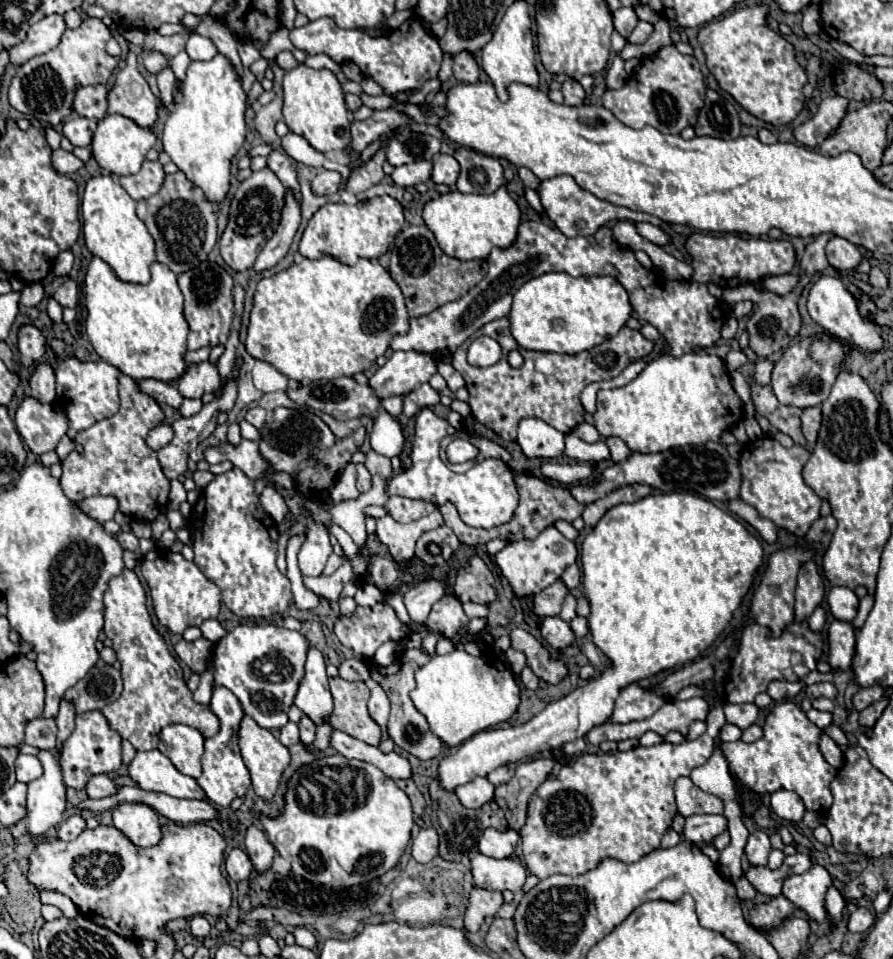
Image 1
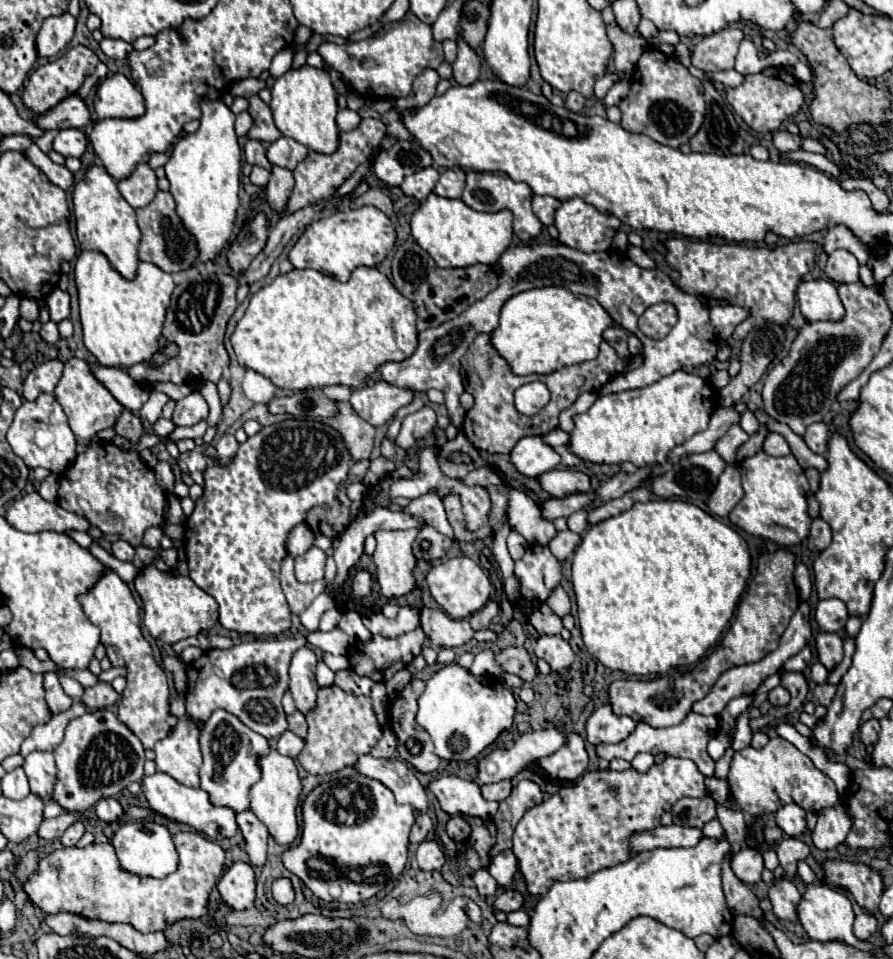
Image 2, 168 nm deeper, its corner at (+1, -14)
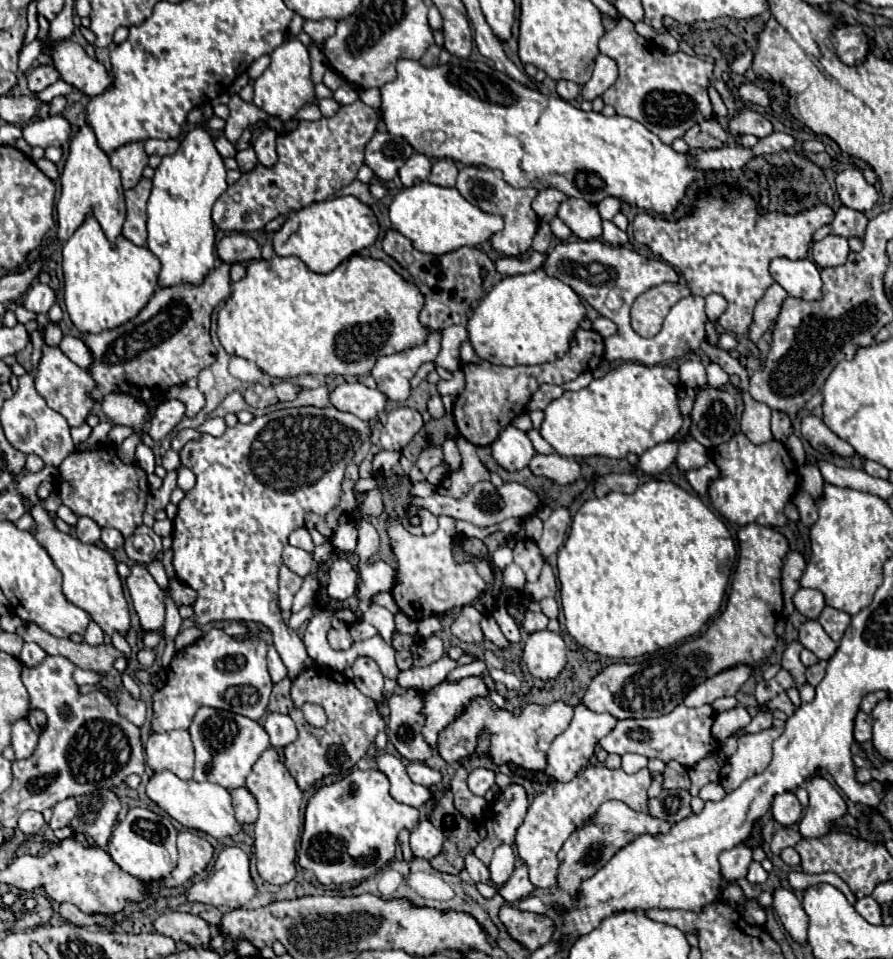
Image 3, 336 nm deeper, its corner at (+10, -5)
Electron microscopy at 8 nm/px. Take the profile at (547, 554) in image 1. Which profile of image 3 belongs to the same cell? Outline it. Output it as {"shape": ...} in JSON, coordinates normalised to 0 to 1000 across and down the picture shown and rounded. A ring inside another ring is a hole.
{"shape":[[[589,560],[580,562],[578,572],[576,572],[576,587],[582,589],[585,595],[589,597],[589,604],[594,608],[598,608],[605,602],[605,595],[607,595],[607,589],[609,589],[600,564],[589,562]]]}

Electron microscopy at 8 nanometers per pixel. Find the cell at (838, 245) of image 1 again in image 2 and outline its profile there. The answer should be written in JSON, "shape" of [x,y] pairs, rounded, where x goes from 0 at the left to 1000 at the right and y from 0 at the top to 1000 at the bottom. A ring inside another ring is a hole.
{"shape":[[[935,261],[926,269],[924,288],[935,296],[953,296],[962,292],[962,275],[948,261]]]}

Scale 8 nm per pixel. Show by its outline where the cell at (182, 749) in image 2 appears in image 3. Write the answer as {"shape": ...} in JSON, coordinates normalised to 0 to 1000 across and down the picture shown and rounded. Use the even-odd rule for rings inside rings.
{"shape":[[[211,762],[170,764],[163,773],[163,796],[172,806],[193,804],[202,812],[215,812],[217,779]]]}

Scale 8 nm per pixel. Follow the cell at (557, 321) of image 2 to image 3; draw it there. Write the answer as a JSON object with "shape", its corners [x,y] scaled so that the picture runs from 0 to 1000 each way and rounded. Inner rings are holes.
{"shape":[[[609,281],[562,289],[535,316],[522,337],[524,356],[533,370],[551,381],[605,381],[623,376],[638,364],[638,353],[654,333],[656,322],[641,299],[614,289]]]}

